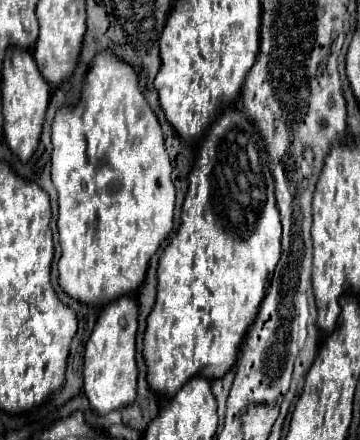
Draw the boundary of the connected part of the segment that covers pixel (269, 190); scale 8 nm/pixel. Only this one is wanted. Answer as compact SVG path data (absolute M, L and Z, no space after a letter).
M226 108L220 116L216 116L216 120L210 124L204 140L202 140L202 148L198 154L198 160L190 172L190 182L188 182L188 192L186 192L186 200L182 206L182 224L176 232L176 236L170 240L170 244L166 246L166 250L160 256L160 264L158 264L158 286L156 286L156 304L148 316L148 326L146 326L146 334L144 334L144 360L148 366L148 384L152 390L162 392L166 396L176 394L176 390L180 390L180 386L184 386L184 382L188 382L194 374L208 378L208 380L216 380L222 378L234 364L236 354L238 354L238 346L248 330L248 326L252 324L252 318L256 316L256 310L268 290L268 282L272 280L274 268L280 260L280 218L278 218L278 208L274 202L274 180L270 174L270 158L266 154L264 148L264 140L262 136L256 132L254 124L246 118L246 114L238 108Z

